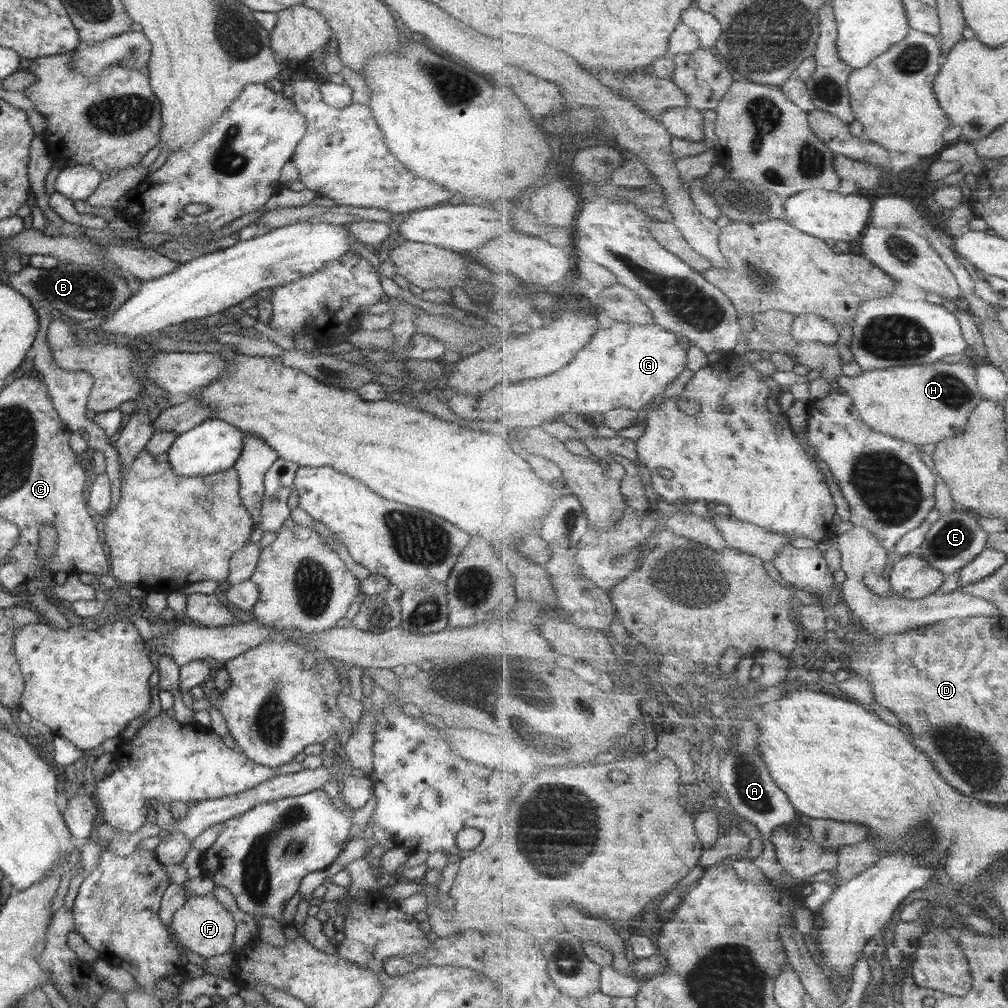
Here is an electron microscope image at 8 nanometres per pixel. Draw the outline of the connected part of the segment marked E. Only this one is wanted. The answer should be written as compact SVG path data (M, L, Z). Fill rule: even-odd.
M952 511L932 524L925 543L916 550L916 554L920 555L943 574L955 574L965 565L973 562L975 557L979 556L979 553L988 548L989 536L991 534L981 527L979 518L976 518L975 515Z

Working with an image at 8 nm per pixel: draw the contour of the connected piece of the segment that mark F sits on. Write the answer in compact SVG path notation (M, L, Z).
M211 894L205 896L192 895L186 896L185 902L173 913L171 928L178 942L185 949L205 959L230 951L229 947L233 942L233 932L235 932L235 922L231 913Z

